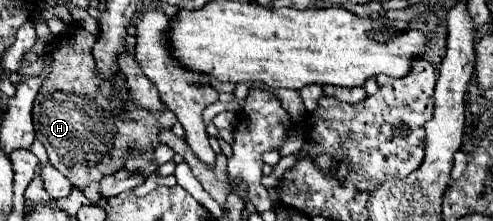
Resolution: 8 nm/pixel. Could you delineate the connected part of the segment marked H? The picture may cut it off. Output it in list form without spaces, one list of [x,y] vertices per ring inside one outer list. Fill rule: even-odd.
[[[78,30],[76,34],[62,34],[54,38],[52,44],[52,68],[50,68],[50,78],[44,80],[36,102],[34,102],[34,128],[36,128],[36,138],[44,144],[48,152],[50,164],[60,170],[88,200],[98,202],[100,200],[100,180],[108,174],[114,174],[122,168],[124,158],[128,154],[128,146],[158,146],[158,132],[170,128],[176,122],[176,116],[170,110],[152,114],[140,106],[136,106],[128,94],[126,80],[122,74],[114,76],[116,84],[110,84],[102,78],[98,78],[96,68],[94,68],[94,58],[90,54],[90,48],[94,46],[96,38],[94,34],[86,30]]]

